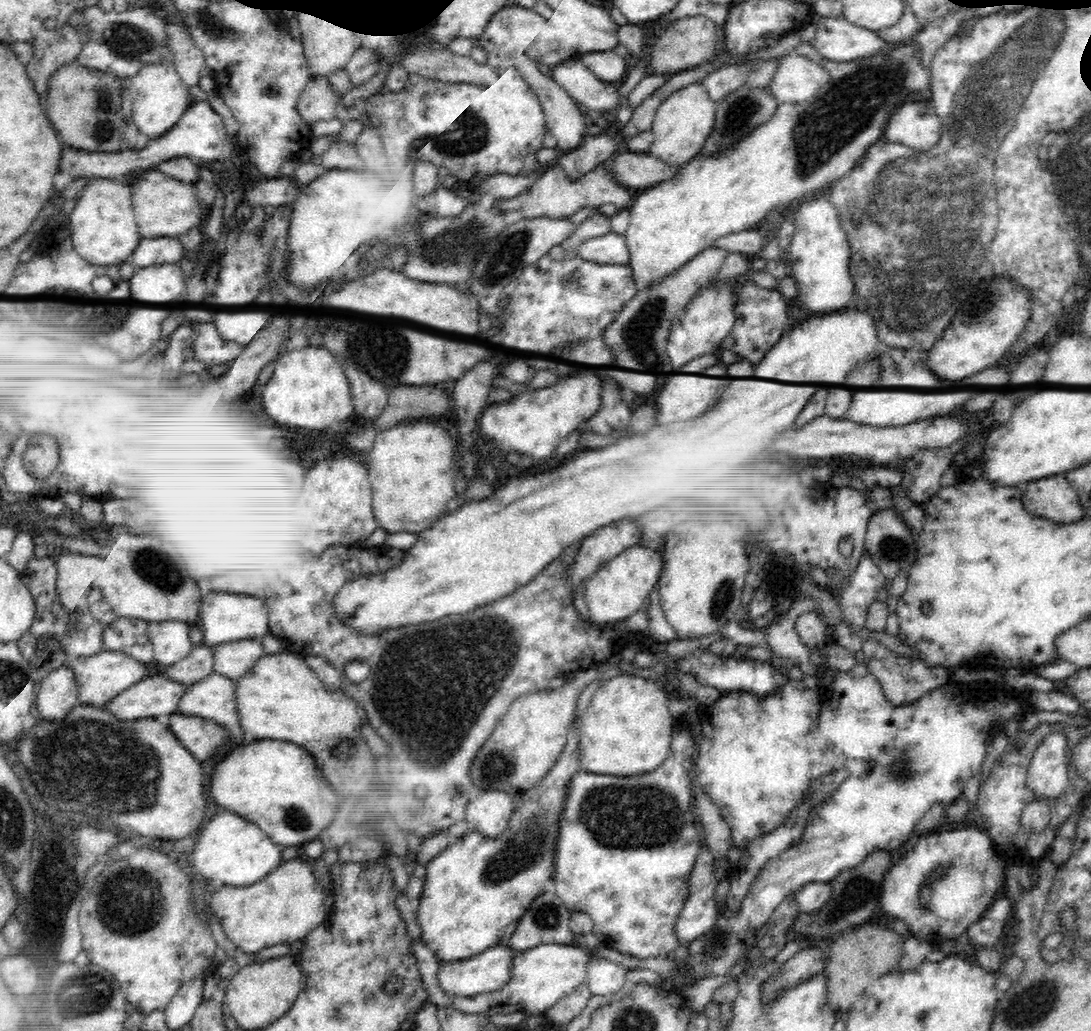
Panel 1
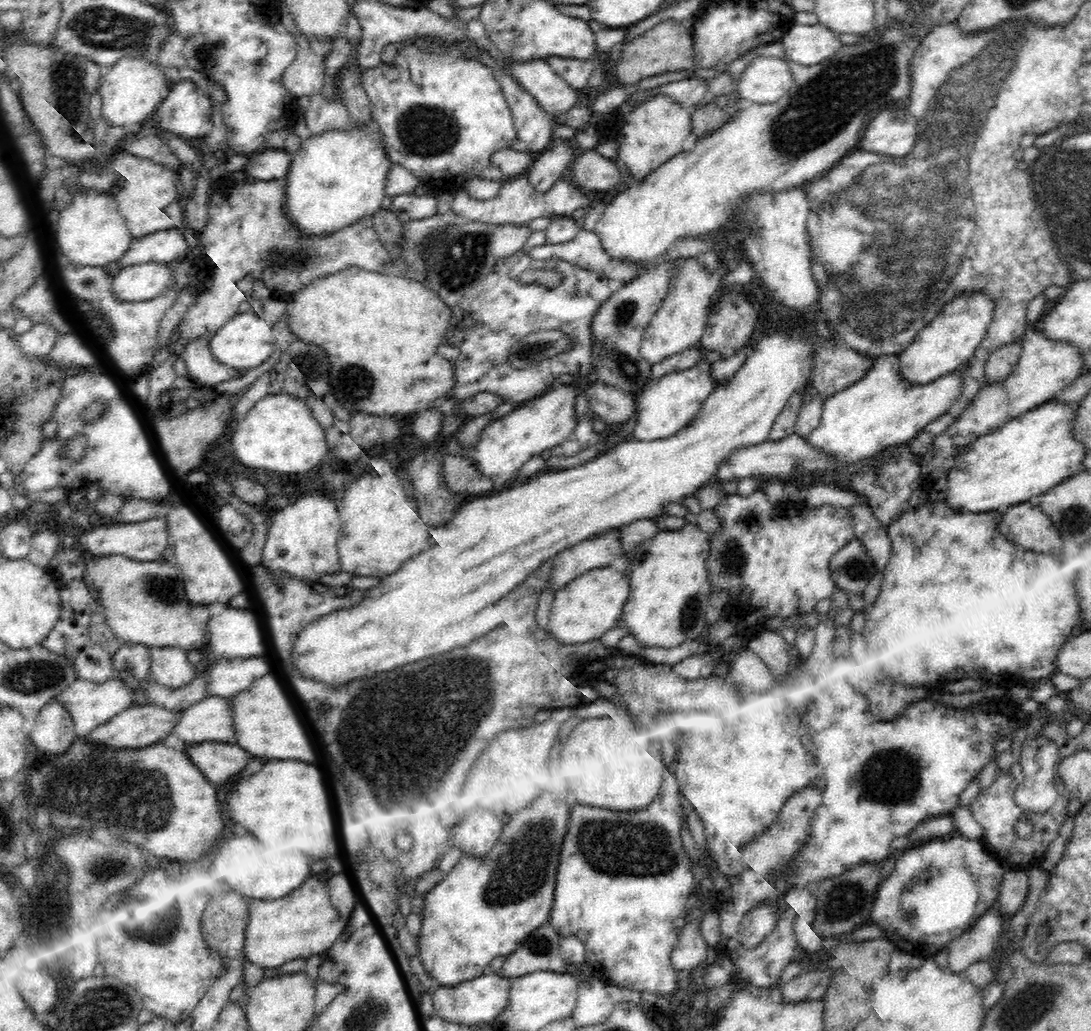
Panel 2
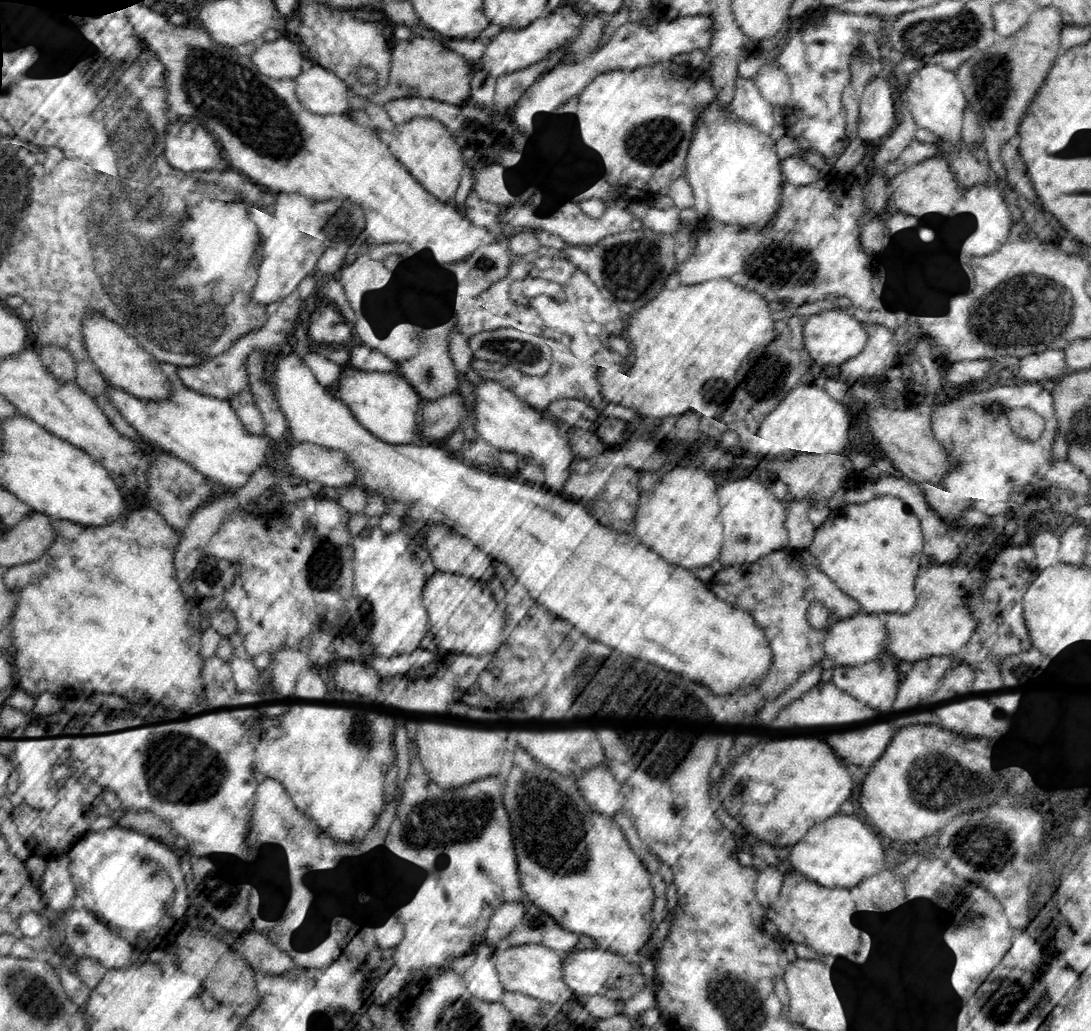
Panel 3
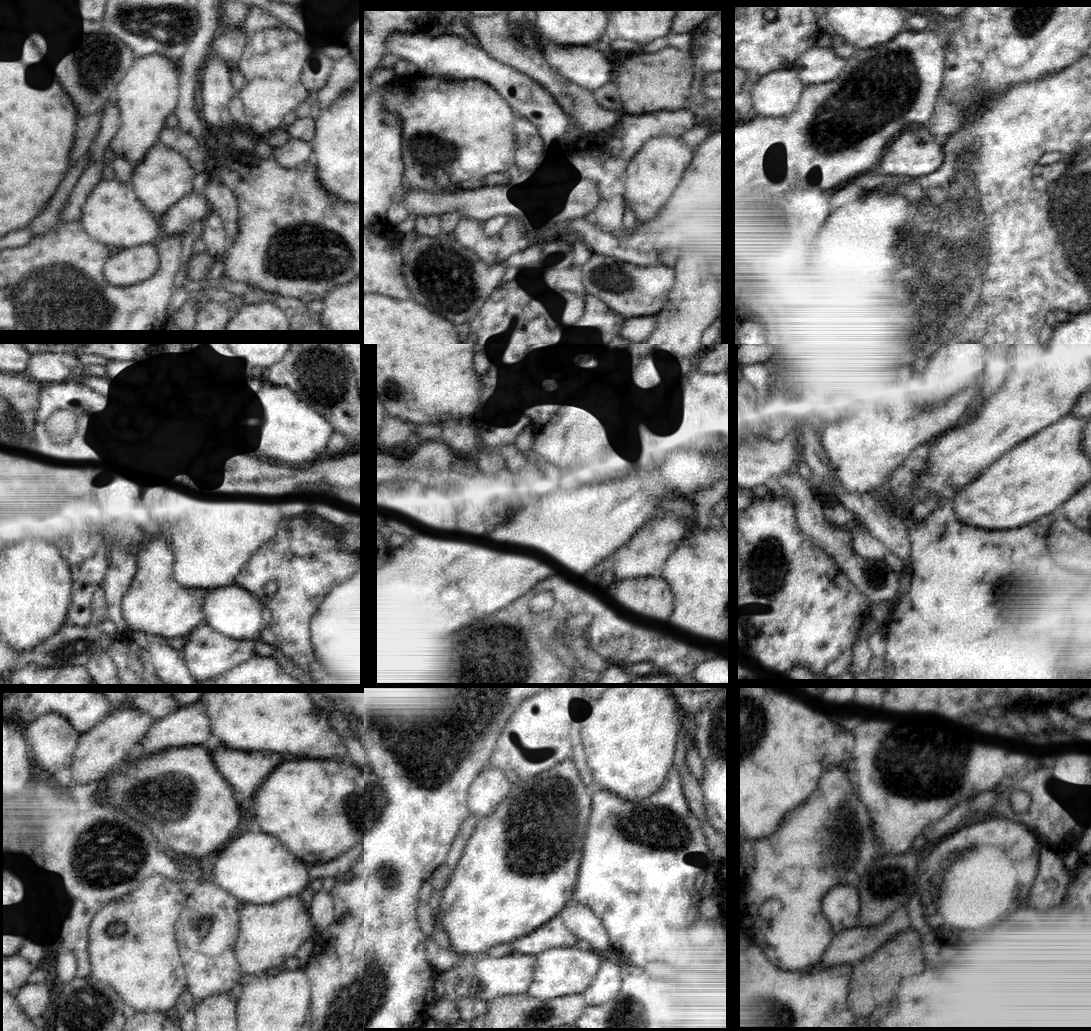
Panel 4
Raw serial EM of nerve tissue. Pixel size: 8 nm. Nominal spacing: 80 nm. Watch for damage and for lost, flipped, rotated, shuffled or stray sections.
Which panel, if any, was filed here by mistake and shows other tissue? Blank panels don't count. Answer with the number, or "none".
none

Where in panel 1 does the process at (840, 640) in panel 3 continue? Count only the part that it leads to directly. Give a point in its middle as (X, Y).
(224, 617)

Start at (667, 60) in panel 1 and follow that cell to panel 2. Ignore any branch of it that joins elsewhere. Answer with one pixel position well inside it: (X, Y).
(667, 48)

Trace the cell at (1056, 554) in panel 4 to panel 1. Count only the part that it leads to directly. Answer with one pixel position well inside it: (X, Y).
(1054, 497)

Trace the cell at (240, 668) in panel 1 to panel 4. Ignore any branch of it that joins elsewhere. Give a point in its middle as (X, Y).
(208, 654)

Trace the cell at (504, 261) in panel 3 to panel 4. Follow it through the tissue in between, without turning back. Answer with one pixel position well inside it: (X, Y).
(632, 292)

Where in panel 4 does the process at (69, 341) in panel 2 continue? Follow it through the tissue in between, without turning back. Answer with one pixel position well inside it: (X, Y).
(45, 367)

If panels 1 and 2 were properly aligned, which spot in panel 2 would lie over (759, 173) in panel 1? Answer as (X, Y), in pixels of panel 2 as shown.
(731, 175)

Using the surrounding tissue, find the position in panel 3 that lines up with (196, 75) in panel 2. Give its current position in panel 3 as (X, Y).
(874, 79)

